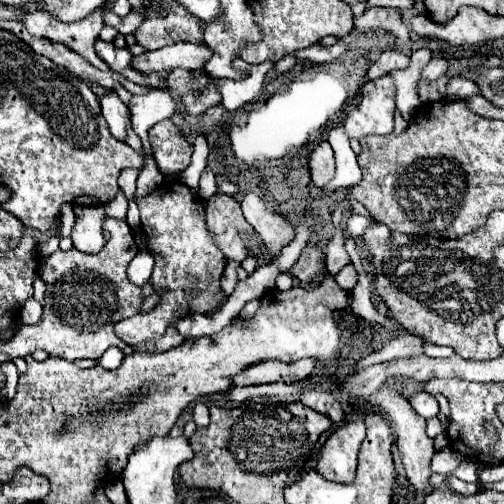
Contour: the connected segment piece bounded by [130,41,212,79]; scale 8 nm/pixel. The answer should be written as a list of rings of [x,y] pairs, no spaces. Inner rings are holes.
[[[172,43],[156,51],[142,53],[132,59],[132,69],[138,73],[158,73],[160,77],[168,77],[174,69],[202,69],[204,63],[212,57],[212,49],[206,45],[194,43]]]

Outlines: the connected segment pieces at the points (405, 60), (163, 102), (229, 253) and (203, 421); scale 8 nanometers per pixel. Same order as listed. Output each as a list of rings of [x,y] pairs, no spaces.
[[[388,49],[388,51],[382,51],[382,55],[370,65],[368,69],[368,79],[378,79],[394,69],[406,69],[410,63],[410,57],[402,51],[396,51],[396,49]]]
[[[150,91],[148,95],[132,95],[130,111],[132,111],[132,125],[142,141],[142,151],[152,157],[152,147],[148,141],[148,129],[158,121],[170,119],[178,113],[178,99],[166,91]]]
[[[216,193],[206,201],[206,227],[208,231],[212,231],[214,245],[226,255],[228,261],[240,263],[248,255],[238,231],[246,231],[252,237],[256,257],[264,255],[258,247],[254,229],[240,211],[240,203],[230,195]]]
[[[196,403],[196,407],[194,407],[194,423],[198,427],[208,427],[210,417],[208,417],[208,407],[204,403]]]

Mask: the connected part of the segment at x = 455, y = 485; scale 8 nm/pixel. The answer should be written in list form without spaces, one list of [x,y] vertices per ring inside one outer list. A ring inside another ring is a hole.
[[[451,477],[448,479],[450,483],[450,489],[456,491],[456,493],[462,493],[462,495],[472,495],[472,493],[478,493],[480,485],[474,485],[474,483],[466,483],[466,481],[460,481],[456,477]]]

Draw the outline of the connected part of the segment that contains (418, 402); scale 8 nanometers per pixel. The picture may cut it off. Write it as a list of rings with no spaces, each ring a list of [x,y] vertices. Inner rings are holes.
[[[426,391],[414,393],[412,397],[408,397],[408,401],[410,401],[412,409],[414,409],[418,415],[422,415],[424,419],[430,419],[430,417],[436,417],[436,415],[438,415],[438,401],[436,401],[432,395],[428,395]]]

